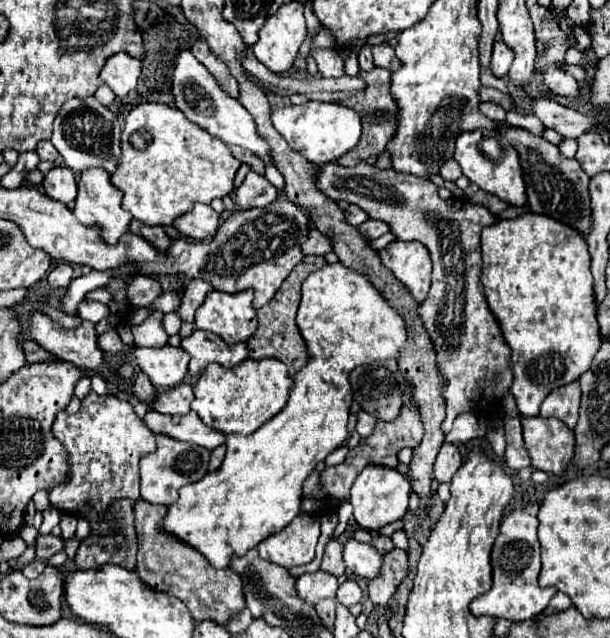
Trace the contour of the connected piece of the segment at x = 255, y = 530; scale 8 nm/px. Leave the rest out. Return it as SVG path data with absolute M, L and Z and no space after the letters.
M334 263L334 265L324 265L322 269L310 273L304 283L302 283L302 299L300 299L300 307L298 307L298 313L296 313L296 325L308 345L308 351L310 351L310 361L308 365L296 373L294 377L294 387L292 387L292 393L290 393L290 399L286 403L286 407L282 409L282 413L278 413L274 419L270 419L266 425L262 425L258 431L254 431L254 435L230 435L226 437L226 445L228 445L228 451L226 451L226 457L222 461L222 465L214 471L214 473L208 473L202 481L196 481L196 483L190 483L186 487L180 489L180 497L178 501L174 501L174 505L168 507L168 513L166 517L162 519L162 531L166 531L168 535L188 543L190 547L198 549L214 569L226 569L232 561L232 557L242 557L248 549L254 549L260 541L264 541L264 537L270 537L278 531L282 531L298 513L300 513L300 503L302 503L302 483L304 479L312 473L312 469L316 467L318 461L324 461L326 455L330 455L334 449L338 449L346 437L348 437L348 429L346 429L346 423L348 423L348 409L350 409L350 403L352 403L352 389L350 389L350 381L348 381L348 375L354 367L362 365L362 363L372 363L372 361L380 361L380 359L396 359L398 357L398 351L400 347L406 343L406 325L404 325L404 319L386 303L386 299L382 297L382 293L372 287L372 283L356 273L356 271L350 271L346 269L344 265L340 263Z

